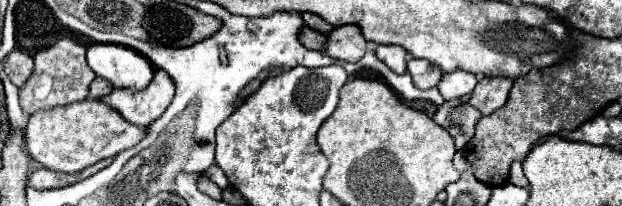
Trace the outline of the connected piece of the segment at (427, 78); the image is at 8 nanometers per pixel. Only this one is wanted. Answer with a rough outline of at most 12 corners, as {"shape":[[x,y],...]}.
{"shape":[[408,60],[408,74],[420,90],[434,88],[442,70],[430,62]]}

